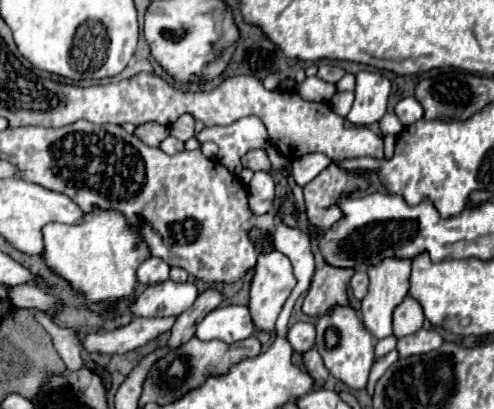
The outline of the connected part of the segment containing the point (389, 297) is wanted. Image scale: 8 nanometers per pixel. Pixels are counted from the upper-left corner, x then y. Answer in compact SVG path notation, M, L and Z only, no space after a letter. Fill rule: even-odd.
M386 258L380 266L372 266L368 270L370 276L370 290L360 306L360 316L364 326L370 330L370 334L376 340L382 340L392 334L392 312L394 308L406 298L410 288L410 262L400 262L398 258Z

